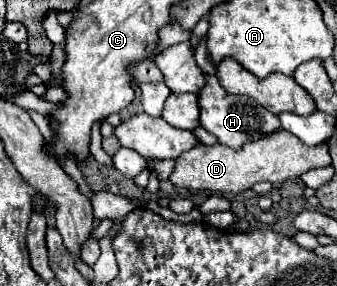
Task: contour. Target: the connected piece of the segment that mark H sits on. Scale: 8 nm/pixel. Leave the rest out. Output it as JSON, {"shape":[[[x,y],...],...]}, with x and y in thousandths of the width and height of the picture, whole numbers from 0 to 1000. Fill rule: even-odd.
{"shape":[[[608,259],[608,294],[591,315],[585,343],[591,343],[591,441],[608,448],[620,469],[632,469],[650,503],[709,517],[715,503],[727,503],[739,490],[763,490],[763,483],[834,448],[828,413],[810,392],[786,385],[774,364],[763,364],[739,336],[674,329],[674,315],[656,308],[656,294],[638,266]]]}

